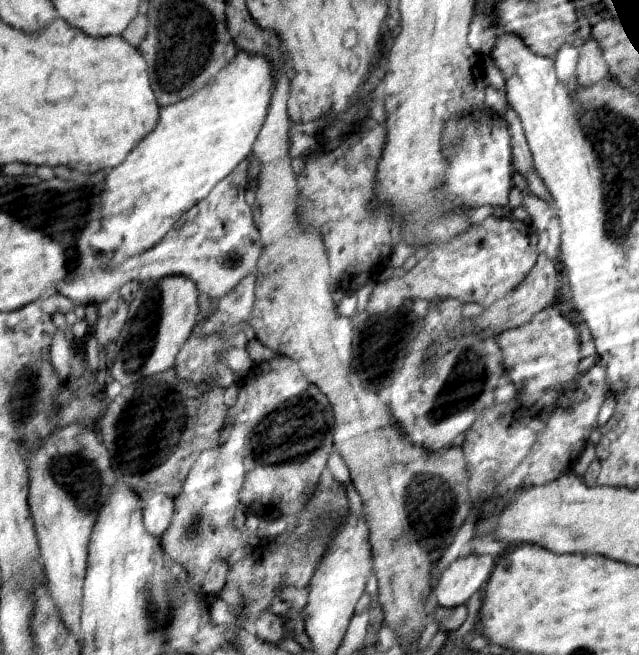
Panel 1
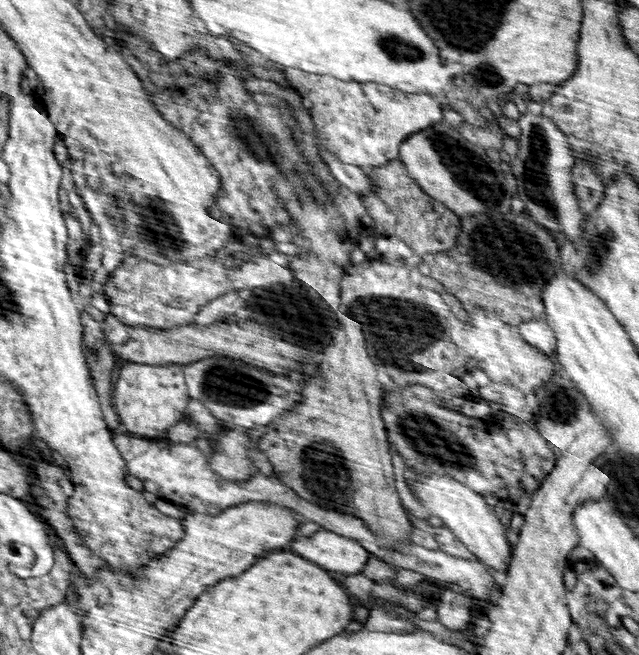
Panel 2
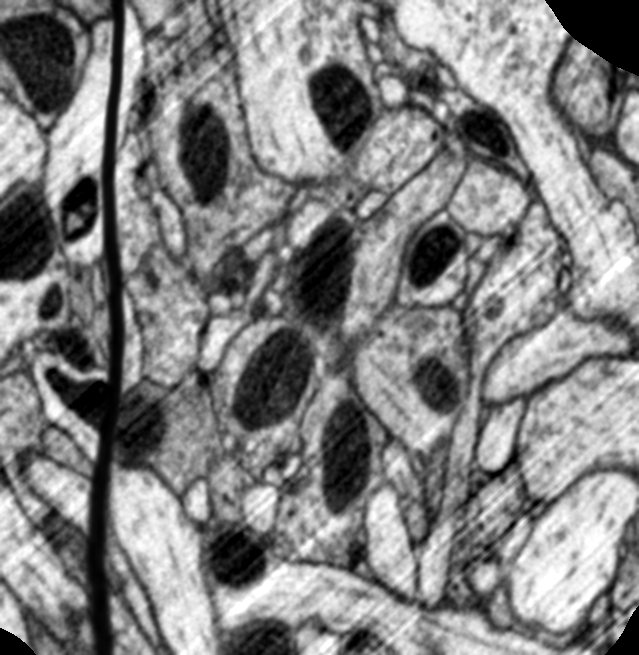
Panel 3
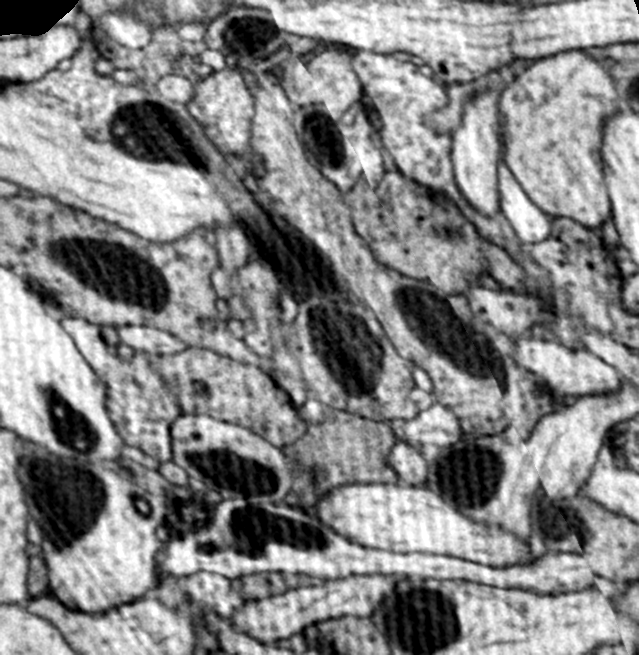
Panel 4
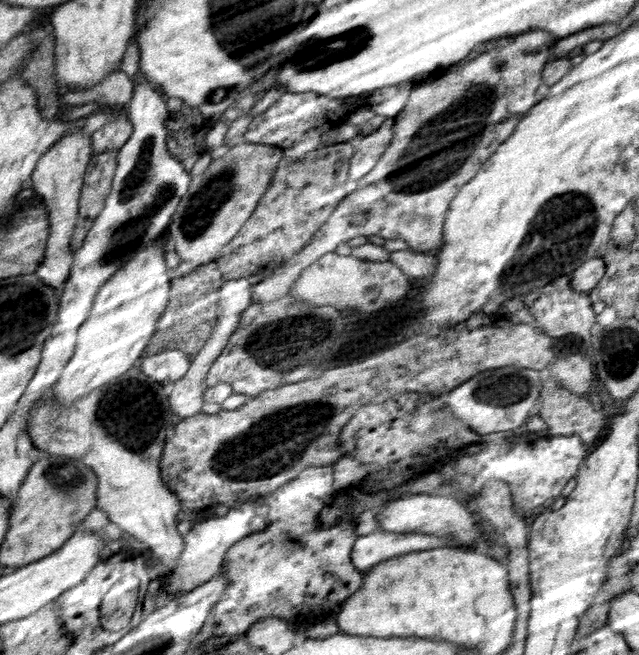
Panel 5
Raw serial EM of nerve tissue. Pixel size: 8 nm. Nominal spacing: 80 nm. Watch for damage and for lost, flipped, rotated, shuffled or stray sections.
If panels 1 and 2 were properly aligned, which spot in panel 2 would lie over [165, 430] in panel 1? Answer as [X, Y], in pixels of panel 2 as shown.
[495, 261]

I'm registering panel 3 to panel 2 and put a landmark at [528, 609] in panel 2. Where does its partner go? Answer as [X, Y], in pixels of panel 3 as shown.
[424, 629]

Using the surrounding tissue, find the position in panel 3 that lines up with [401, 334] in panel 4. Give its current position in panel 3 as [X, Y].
[314, 422]

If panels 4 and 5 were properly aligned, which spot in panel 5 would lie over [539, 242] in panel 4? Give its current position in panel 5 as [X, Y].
[350, 554]

